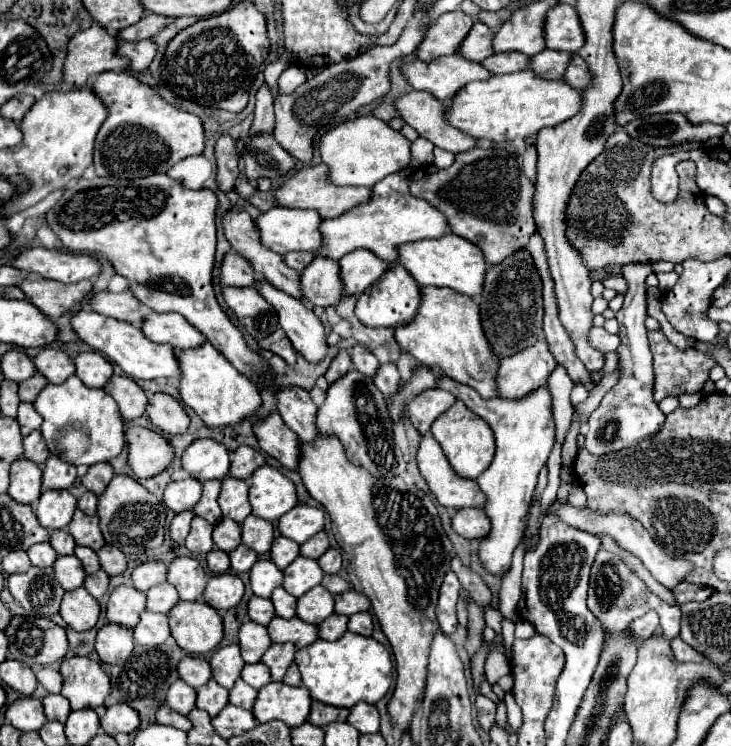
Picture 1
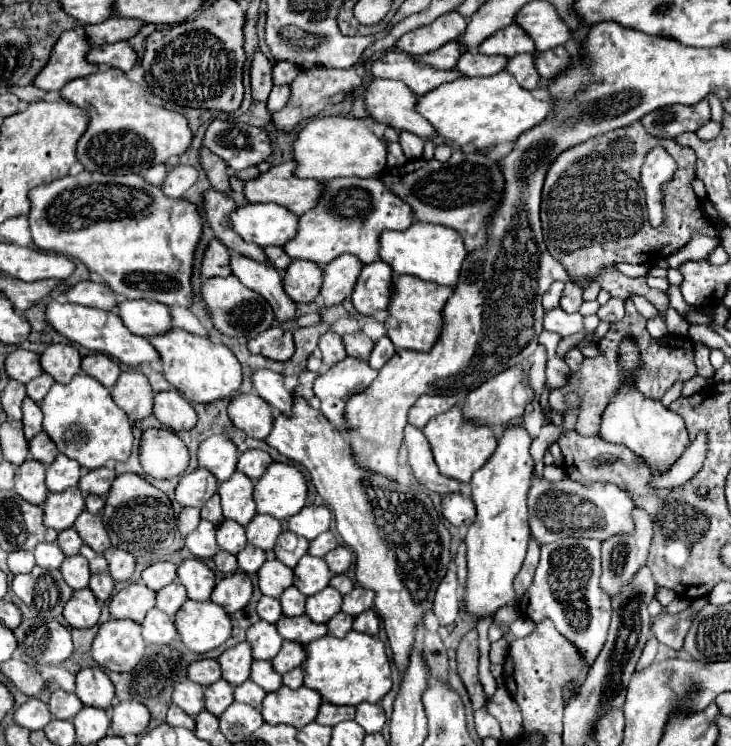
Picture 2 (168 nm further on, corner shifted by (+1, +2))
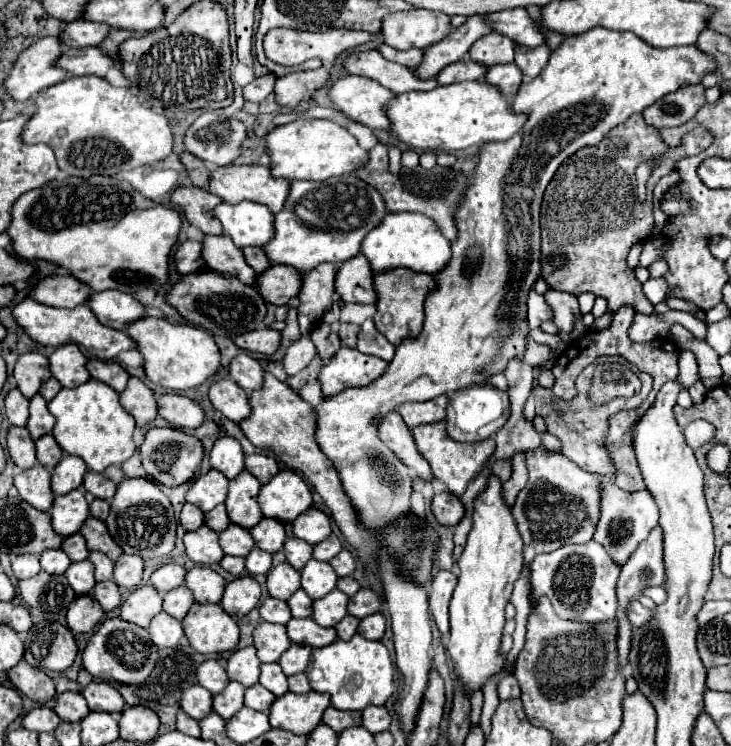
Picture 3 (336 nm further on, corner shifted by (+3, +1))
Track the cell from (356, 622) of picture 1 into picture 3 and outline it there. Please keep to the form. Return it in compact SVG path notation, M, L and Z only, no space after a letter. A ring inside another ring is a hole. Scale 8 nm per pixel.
M376 612L376 614L370 614L368 618L364 618L358 626L358 634L362 634L364 638L368 640L382 640L384 636L384 630L386 630L386 618L384 614Z

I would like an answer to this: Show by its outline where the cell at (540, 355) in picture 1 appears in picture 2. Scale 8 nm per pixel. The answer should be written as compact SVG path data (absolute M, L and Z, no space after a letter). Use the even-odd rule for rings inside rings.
M506 369L506 373L498 373L498 377L492 377L482 387L474 389L464 405L464 413L472 421L482 421L482 425L506 425L508 421L522 417L528 403L532 403L532 387L528 379L524 377L522 369Z

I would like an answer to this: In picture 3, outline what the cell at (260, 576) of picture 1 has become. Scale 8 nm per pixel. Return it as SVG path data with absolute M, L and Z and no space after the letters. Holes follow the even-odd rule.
M278 564L268 572L266 586L272 598L288 600L300 588L300 574L290 564Z

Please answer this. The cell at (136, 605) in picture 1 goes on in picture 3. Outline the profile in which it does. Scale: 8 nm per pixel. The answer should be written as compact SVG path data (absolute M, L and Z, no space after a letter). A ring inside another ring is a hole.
M150 584L136 588L120 606L120 616L142 628L148 628L158 612L162 612L162 594Z

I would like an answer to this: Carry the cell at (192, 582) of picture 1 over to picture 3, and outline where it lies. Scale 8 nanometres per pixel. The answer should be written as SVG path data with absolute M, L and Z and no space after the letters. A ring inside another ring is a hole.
M196 566L196 568L188 570L184 584L192 590L196 602L200 602L200 604L206 604L206 602L218 604L222 600L224 588L226 588L224 578L208 566Z

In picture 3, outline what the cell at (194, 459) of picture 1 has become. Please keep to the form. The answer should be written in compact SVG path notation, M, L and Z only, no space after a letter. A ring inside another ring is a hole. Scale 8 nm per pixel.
M222 436L210 452L210 464L226 478L236 478L244 470L244 452L240 442L236 438Z

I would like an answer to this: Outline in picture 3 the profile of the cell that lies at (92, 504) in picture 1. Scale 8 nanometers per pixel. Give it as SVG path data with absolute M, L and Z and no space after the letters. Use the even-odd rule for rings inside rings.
M96 498L96 500L90 504L90 514L92 514L94 518L98 518L98 520L106 520L108 510L110 510L110 504L108 504L106 500L98 500L98 498Z

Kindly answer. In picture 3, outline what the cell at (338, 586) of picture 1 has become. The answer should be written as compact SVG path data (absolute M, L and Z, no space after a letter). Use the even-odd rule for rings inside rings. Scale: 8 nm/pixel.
M340 578L338 580L338 590L342 590L348 596L354 596L360 590L360 584L354 578Z

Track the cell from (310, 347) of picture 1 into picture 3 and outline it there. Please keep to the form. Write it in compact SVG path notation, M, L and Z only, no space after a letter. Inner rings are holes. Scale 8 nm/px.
M204 236L202 258L212 272L236 276L240 282L254 286L256 272L244 262L242 250L228 236Z

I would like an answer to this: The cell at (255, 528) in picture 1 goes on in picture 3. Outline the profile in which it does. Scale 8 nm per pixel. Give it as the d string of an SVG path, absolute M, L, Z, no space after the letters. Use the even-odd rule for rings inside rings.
M262 518L254 528L250 528L250 534L256 540L256 546L264 552L278 552L282 550L286 542L286 530L282 522L276 522L274 518Z

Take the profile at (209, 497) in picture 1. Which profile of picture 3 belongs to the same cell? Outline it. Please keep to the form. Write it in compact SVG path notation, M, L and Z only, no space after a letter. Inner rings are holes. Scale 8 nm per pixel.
M220 504L220 506L216 506L214 510L206 512L206 524L208 524L212 530L216 530L216 532L226 530L228 524L230 524L230 518L228 518L228 514L226 514L226 506Z

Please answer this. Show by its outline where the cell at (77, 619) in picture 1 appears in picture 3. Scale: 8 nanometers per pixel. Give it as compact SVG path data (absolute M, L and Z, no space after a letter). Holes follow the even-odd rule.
M78 596L76 602L72 602L72 606L68 608L66 620L68 620L68 628L72 632L90 632L96 628L96 624L102 620L104 612L100 608L100 604L96 602L96 598L92 596Z

